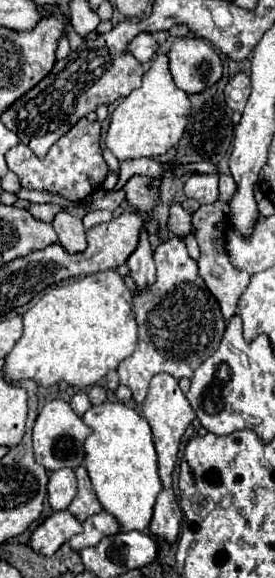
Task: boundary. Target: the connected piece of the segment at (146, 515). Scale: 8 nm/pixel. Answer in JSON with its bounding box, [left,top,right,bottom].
[82,401,162,531]

